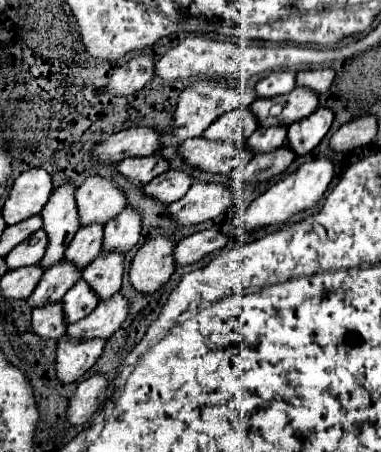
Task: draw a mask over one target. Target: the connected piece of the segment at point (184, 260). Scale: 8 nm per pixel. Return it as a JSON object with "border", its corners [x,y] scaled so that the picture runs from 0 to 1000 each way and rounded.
{"border":[[[570,509],[512,513],[512,518],[480,527],[459,544],[459,553],[454,553],[459,588],[496,588],[507,580],[522,580],[528,571],[591,549],[591,540],[596,540],[596,522]]]}

